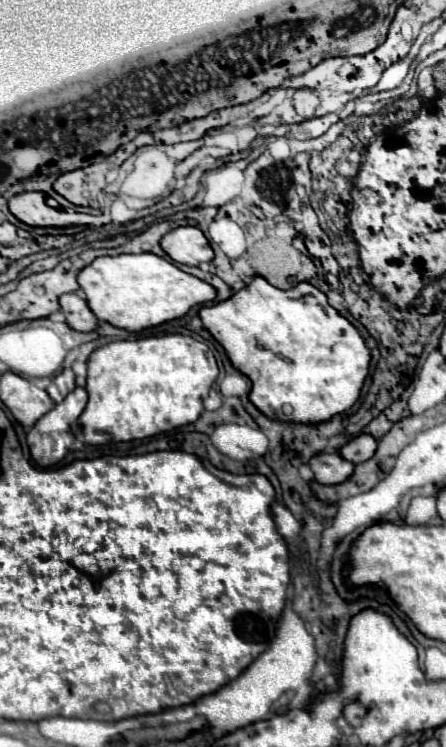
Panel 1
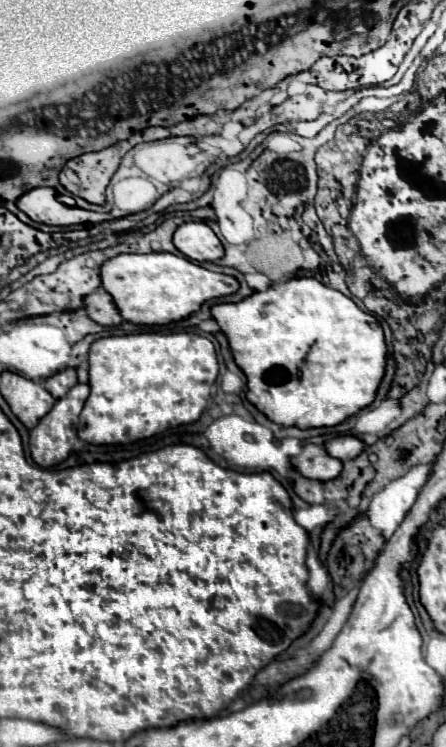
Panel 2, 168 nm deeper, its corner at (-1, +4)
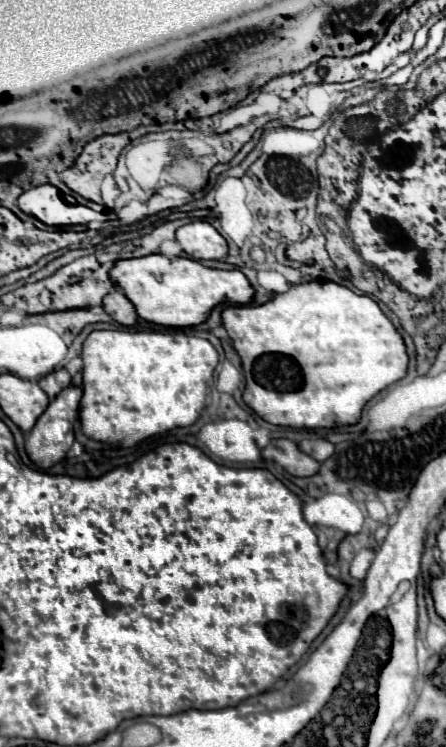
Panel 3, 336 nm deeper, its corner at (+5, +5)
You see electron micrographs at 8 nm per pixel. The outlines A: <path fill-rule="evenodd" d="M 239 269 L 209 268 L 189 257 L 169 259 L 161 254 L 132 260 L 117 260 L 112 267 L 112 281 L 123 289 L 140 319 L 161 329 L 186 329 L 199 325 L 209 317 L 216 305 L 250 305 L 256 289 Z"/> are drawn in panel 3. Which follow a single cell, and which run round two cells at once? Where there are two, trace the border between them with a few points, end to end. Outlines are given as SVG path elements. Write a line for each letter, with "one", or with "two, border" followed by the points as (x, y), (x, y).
A: one

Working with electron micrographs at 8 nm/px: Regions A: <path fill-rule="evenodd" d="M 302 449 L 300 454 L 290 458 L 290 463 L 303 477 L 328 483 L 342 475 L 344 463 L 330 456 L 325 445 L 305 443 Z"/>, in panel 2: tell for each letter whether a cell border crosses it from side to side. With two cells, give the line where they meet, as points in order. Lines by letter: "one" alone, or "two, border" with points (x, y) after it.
A: one

